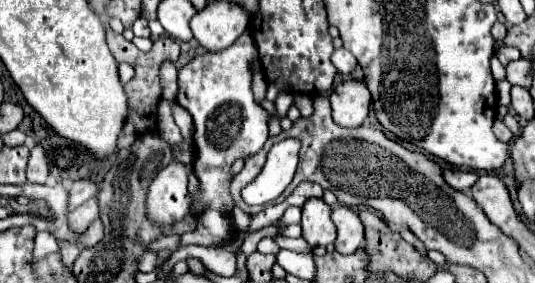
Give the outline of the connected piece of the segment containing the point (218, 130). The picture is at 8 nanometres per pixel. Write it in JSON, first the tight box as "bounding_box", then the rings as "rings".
{"bounding_box":[178,31,294,215],"rings":[[[246,31],[232,47],[220,53],[202,53],[194,57],[186,67],[178,71],[178,83],[186,95],[186,109],[194,119],[194,147],[196,157],[192,161],[194,175],[200,179],[198,195],[192,195],[194,215],[202,215],[206,209],[214,209],[222,215],[234,209],[230,195],[232,173],[230,167],[236,159],[248,159],[260,151],[268,139],[268,121],[272,117],[282,119],[294,102],[293,93],[281,93],[275,101],[276,112],[262,109],[252,95],[252,71],[250,65],[258,57],[252,35]]]}

